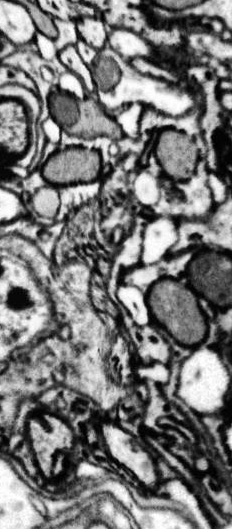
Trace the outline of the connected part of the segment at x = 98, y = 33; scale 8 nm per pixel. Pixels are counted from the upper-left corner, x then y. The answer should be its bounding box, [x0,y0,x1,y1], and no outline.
[77,18,107,50]

